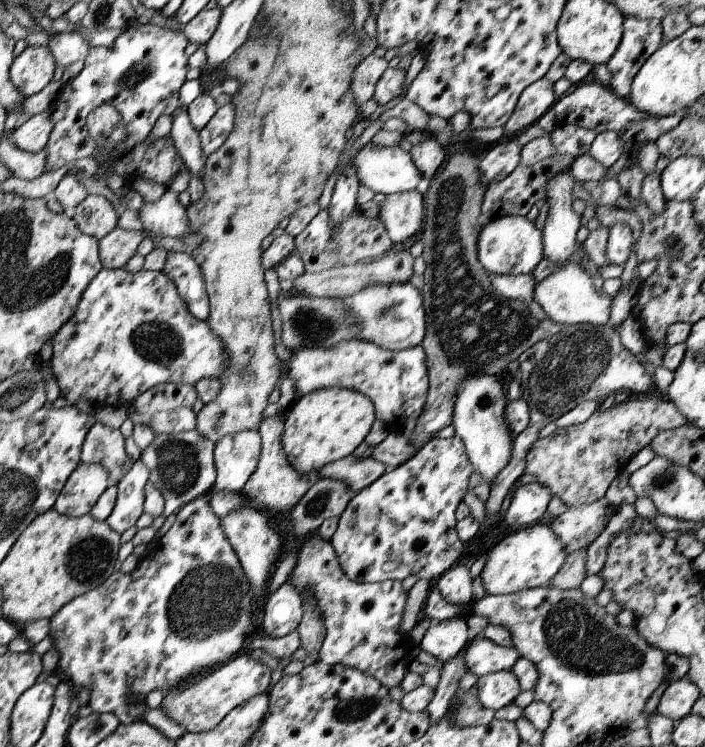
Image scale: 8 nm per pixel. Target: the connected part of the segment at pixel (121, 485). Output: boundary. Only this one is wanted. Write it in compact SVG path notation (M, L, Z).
M138 459L117 484L117 499L105 520L111 529L123 533L137 523L143 513L144 485L149 479L147 464Z

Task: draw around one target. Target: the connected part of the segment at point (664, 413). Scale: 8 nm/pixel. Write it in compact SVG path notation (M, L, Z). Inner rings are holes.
M630 396L628 400L624 401L620 404L614 404L612 408L609 408L608 410L605 410L602 412L602 410L598 409L586 422L583 422L582 424L577 424L576 426L568 427L567 429L561 428L556 429L554 432L552 432L551 435L546 436L545 438L537 438L534 441L534 444L530 447L530 450L526 453L525 458L525 474L532 474L532 476L536 476L536 480L543 486L548 488L550 490L552 496L556 494L558 498L562 502L564 502L568 507L577 507L580 505L587 505L593 502L596 502L597 500L600 500L602 497L605 496L606 491L608 490L608 487L610 484L612 484L612 481L618 476L618 474L621 473L621 470L625 468L626 464L628 464L628 461L632 456L634 456L640 449L644 448L646 445L650 445L651 441L653 441L658 434L664 431L674 430L678 427L683 427L684 425L688 425L689 422L686 420L686 417L676 408L676 405L673 402L670 402L666 398L636 398L633 396Z

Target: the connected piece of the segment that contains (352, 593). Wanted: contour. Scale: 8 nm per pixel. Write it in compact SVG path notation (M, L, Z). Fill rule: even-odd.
M311 535L303 540L297 552L297 559L287 576L287 582L299 592L301 599L303 591L309 591L322 610L321 616L327 633L318 660L331 667L342 665L358 669L364 674L373 676L387 689L401 684L410 662L415 659L416 652L410 636L398 630L408 595L402 588L402 581L390 579L381 583L357 583L350 580L340 568L338 557L331 543Z

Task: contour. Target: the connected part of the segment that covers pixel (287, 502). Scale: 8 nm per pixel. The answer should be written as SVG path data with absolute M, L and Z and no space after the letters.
M277 416L263 420L257 429L261 436L261 453L256 470L242 488L241 494L255 506L275 516L282 512L292 512L305 494L318 482L319 471L301 473L289 463L281 443L281 436L285 430L284 421Z

